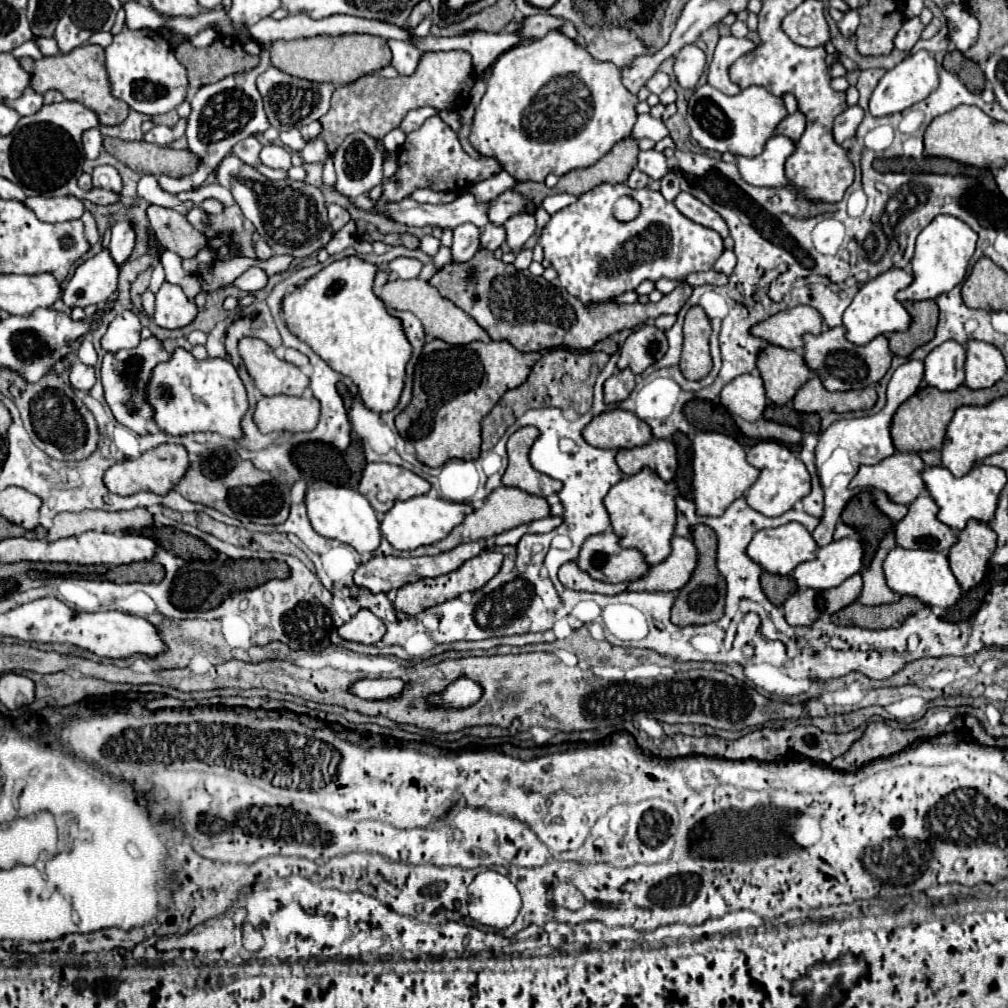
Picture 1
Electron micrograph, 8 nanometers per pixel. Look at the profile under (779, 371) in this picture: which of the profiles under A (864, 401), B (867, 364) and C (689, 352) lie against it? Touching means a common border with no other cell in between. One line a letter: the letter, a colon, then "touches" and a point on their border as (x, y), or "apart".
A: touches (799, 388)
B: touches (804, 363)
C: apart

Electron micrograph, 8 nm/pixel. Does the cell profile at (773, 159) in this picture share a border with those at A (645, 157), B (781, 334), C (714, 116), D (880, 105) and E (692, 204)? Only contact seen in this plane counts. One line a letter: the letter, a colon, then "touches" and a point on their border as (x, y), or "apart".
A: apart
B: apart
C: touches (757, 154)
D: apart
E: apart

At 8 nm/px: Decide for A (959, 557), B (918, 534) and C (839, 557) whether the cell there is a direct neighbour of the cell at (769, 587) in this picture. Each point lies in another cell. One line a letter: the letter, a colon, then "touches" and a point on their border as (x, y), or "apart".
A: apart
B: apart
C: touches (795, 581)

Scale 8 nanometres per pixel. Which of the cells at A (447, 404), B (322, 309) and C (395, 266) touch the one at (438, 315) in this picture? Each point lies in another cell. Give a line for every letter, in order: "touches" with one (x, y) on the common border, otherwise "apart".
A: touches (455, 344)
B: touches (382, 300)
C: touches (403, 278)

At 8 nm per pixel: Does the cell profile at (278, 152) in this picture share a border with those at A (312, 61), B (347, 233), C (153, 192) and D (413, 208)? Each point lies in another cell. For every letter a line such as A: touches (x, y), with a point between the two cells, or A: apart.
A: apart
B: apart
C: apart
D: apart

